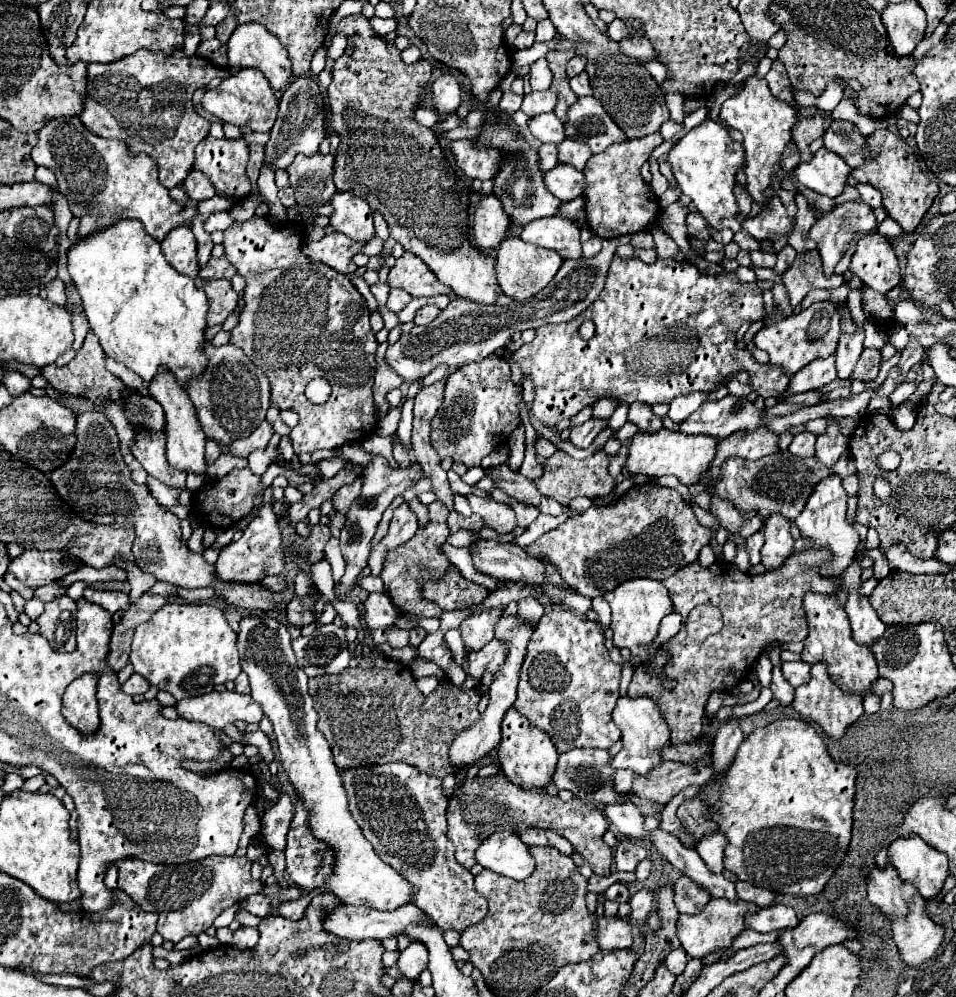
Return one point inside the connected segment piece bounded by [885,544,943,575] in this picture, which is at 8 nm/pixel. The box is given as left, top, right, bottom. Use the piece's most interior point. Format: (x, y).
(900, 559)

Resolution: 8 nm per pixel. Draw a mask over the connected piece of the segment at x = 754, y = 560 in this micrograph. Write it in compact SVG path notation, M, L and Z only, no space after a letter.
M757 531L753 533L751 537L747 537L747 545L745 545L745 551L749 553L749 559L751 559L751 565L759 565L761 563L761 547L765 543L765 537L763 537L763 531Z

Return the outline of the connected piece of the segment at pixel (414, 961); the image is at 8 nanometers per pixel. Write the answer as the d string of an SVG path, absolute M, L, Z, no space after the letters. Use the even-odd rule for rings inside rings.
M411 943L405 951L399 953L399 959L393 967L385 967L385 973L395 979L417 981L421 971L427 969L427 951L421 943Z

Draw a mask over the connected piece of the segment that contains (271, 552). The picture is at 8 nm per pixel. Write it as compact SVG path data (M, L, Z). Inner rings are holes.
M265 503L257 517L249 523L247 531L243 537L235 543L229 543L215 567L217 567L217 577L221 581L233 581L233 583L259 583L269 575L279 575L285 569L285 549L281 543L281 529L279 529L279 517L273 511L273 503Z

